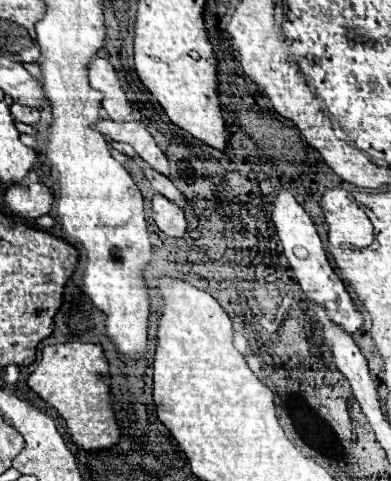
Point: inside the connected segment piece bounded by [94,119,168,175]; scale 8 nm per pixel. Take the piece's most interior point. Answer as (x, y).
(131, 132)

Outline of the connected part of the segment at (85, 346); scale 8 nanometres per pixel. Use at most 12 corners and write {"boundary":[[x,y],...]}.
{"boundary":[[100,345],[44,347],[26,383],[64,417],[74,445],[120,431]]}

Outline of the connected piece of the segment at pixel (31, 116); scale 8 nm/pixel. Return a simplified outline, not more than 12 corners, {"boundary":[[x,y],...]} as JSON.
{"boundary":[[14,103],[12,117],[22,123],[36,125],[40,121],[40,109]]}

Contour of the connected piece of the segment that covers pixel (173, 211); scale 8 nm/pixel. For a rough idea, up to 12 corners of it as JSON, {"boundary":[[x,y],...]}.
{"boundary":[[160,193],[152,197],[152,219],[170,237],[182,237],[182,209]]}

